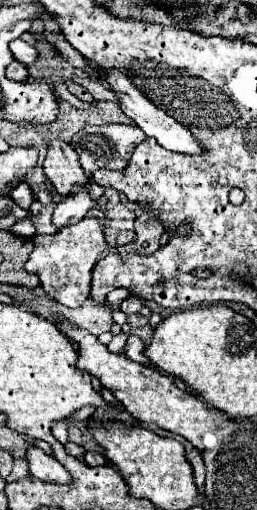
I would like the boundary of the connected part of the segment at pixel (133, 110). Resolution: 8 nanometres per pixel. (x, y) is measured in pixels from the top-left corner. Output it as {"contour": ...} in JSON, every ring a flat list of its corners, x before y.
{"contour":[[87,62,87,66,93,68,93,70,97,70,99,76,109,82,111,90,113,90,115,96,117,96,119,110,121,110,127,118,131,118,131,120,135,122,135,126,141,128,147,136,153,136,163,148,173,150,173,152,181,152,181,154,199,154,199,152,201,152,201,146,199,146,199,142,195,142,195,138,191,136,191,132,189,132,185,126,179,126,179,122,175,122,175,120,173,120,171,116,167,116,163,110,159,110,151,100,147,100,147,98,143,96,143,92,141,92,139,88,135,88,135,84,131,84,131,80,129,80,123,72,113,70,113,68,111,68,111,70,103,70,103,68,97,66,95,62]]}

